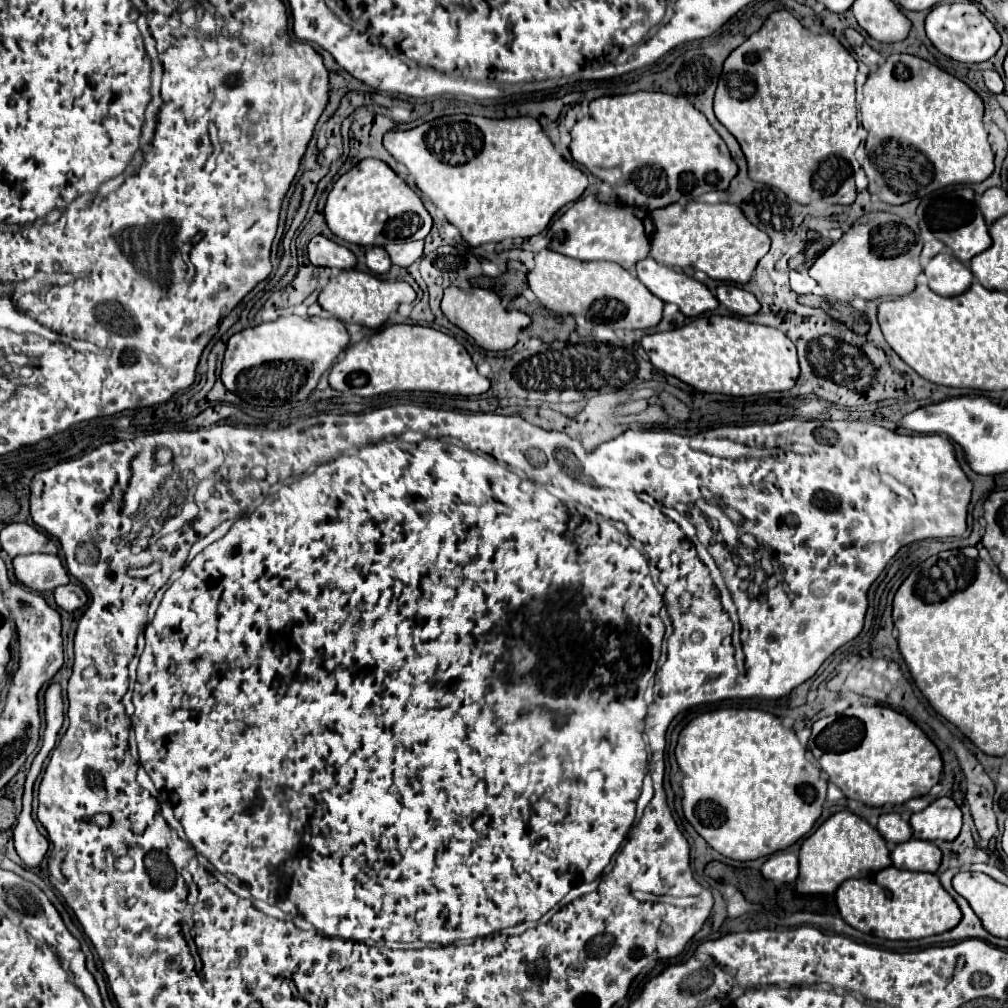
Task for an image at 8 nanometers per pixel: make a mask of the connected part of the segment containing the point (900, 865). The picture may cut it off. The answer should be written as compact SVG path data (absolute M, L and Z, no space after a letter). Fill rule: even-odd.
M909 839L905 843L895 845L891 851L893 867L907 871L927 871L937 873L941 865L941 849L931 841Z

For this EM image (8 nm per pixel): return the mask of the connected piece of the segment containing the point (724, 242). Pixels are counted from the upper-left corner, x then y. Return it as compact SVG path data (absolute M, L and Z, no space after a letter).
M673 203L669 207L651 211L651 219L655 225L651 241L653 257L673 267L687 268L683 273L691 277L694 272L703 271L717 281L747 283L759 259L769 251L769 237L751 225L743 211L731 203Z

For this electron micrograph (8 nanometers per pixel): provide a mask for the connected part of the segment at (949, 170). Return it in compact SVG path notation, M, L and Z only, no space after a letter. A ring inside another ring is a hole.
M891 55L875 73L871 73L863 85L863 103L861 103L861 113L863 113L863 127L867 131L867 145L865 145L865 161L863 161L863 169L865 175L869 179L869 193L877 195L881 201L891 203L891 205L901 205L907 203L915 197L925 197L929 193L933 193L935 189L953 185L953 183L981 183L985 181L991 173L993 173L993 151L987 139L987 131L983 127L983 101L981 97L967 87L963 81L959 81L957 77L945 73L943 69L931 65L929 61L915 57L915 55Z

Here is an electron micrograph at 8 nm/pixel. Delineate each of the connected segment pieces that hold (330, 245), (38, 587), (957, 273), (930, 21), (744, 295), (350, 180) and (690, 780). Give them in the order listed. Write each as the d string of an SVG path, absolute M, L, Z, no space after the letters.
M317 235L309 241L309 261L319 267L337 267L337 269L353 269L355 255L335 241Z
M23 555L13 559L15 577L19 583L35 591L53 591L69 583L69 573L57 555Z
M943 251L931 259L931 263L925 267L927 285L937 295L961 295L969 289L973 281L973 273L949 251Z
M957 1L957 3L943 3L931 9L925 21L925 31L931 43L943 55L961 61L961 63L981 63L991 59L1001 47L1001 35L995 25L979 11L977 5L971 1Z
M719 285L715 297L735 315L755 315L761 307L753 293L735 285Z
M365 159L341 175L329 191L323 213L335 237L363 247L383 247L387 241L417 241L431 231L431 215L419 195L379 159Z
M725 707L697 715L679 733L675 757L685 775L681 781L683 815L693 829L725 857L735 861L751 861L783 851L797 839L805 837L821 817L827 779L805 759L805 747L799 743L795 731L783 727L771 713Z

